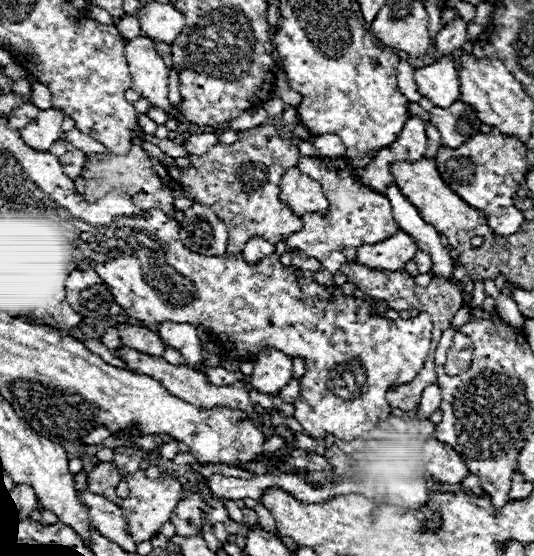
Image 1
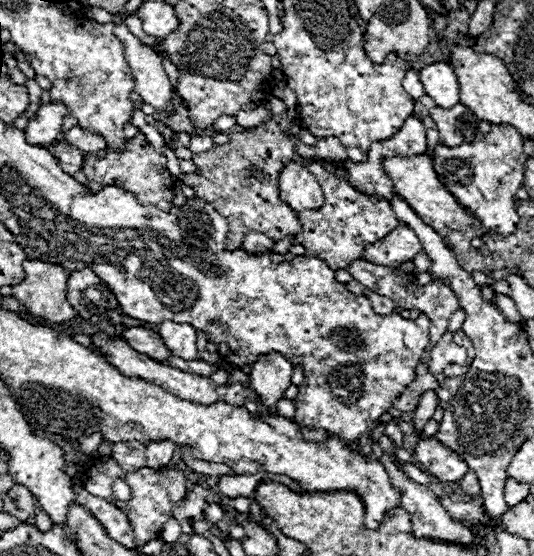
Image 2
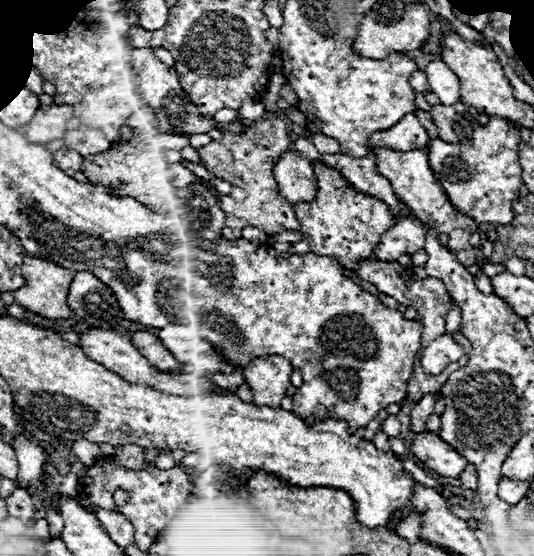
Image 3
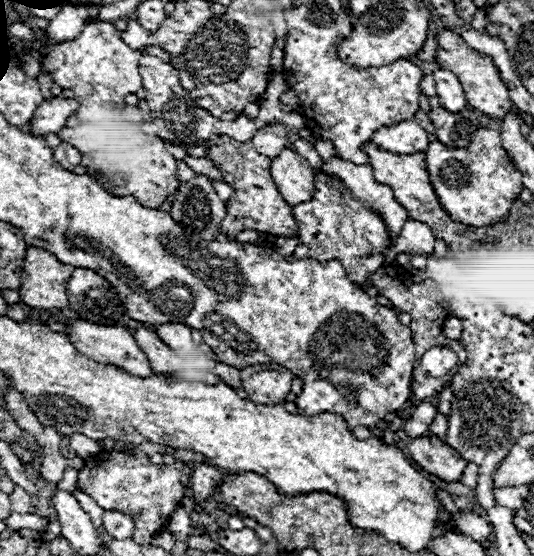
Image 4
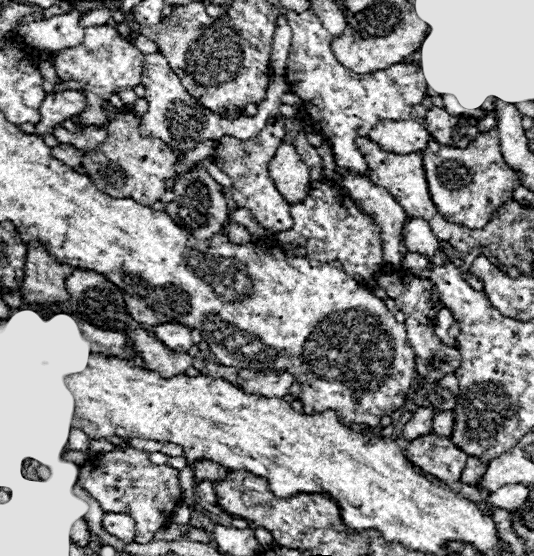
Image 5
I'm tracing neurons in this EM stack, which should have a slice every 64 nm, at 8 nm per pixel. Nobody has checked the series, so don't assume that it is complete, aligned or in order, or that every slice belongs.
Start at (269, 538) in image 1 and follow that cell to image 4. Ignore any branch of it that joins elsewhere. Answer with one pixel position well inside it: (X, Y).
(243, 543)

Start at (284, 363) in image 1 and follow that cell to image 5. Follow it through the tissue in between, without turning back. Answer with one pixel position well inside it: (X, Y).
(272, 384)

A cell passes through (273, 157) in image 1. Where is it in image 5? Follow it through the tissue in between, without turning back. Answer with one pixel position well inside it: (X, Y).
(247, 163)

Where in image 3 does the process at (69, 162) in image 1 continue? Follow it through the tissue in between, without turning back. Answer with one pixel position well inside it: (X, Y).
(70, 161)

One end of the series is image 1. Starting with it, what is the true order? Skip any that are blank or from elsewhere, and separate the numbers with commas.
1, 2, 3, 4, 5

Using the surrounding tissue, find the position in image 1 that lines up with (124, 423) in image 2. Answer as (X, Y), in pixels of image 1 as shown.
(124, 423)

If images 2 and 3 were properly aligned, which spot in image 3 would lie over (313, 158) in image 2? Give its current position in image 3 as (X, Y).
(312, 154)

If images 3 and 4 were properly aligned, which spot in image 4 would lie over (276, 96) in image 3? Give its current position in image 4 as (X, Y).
(277, 100)

